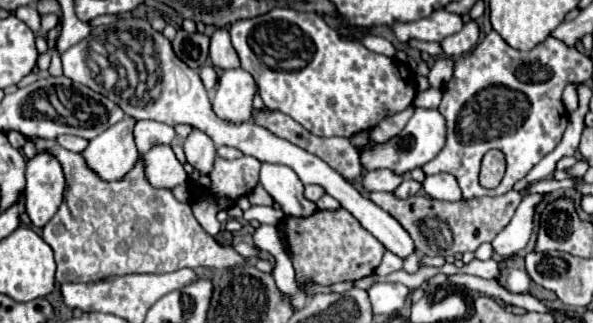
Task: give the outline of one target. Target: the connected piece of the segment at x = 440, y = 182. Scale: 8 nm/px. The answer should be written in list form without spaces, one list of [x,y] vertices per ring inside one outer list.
[[[435,174],[435,176],[427,176],[423,182],[423,190],[429,198],[433,200],[445,200],[445,202],[457,202],[461,200],[461,190],[459,184],[455,180],[455,176],[451,174]]]

